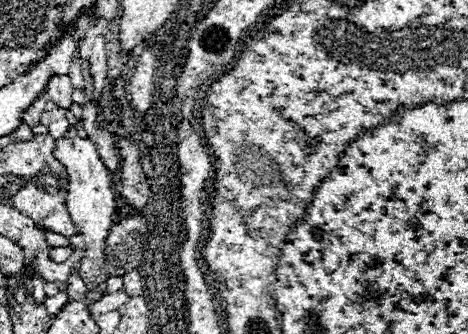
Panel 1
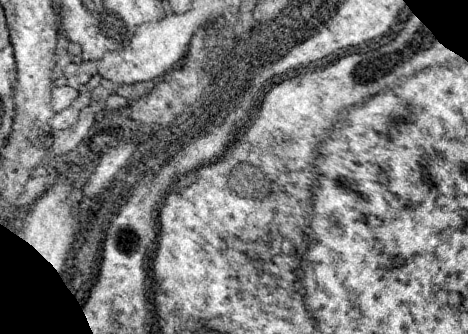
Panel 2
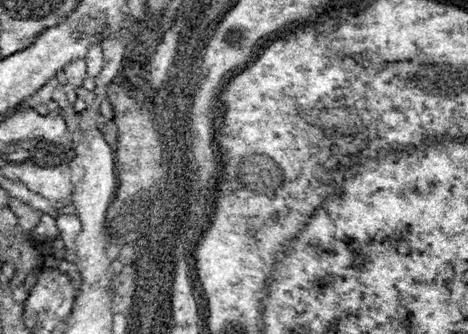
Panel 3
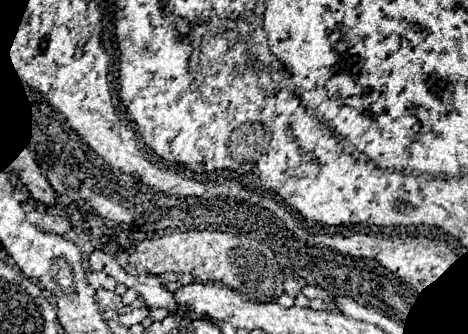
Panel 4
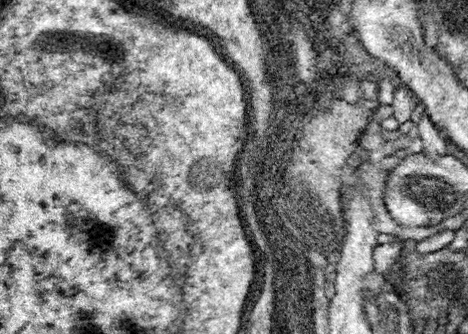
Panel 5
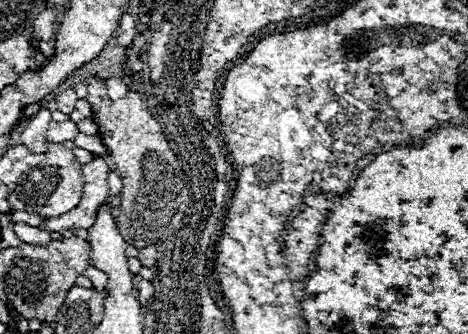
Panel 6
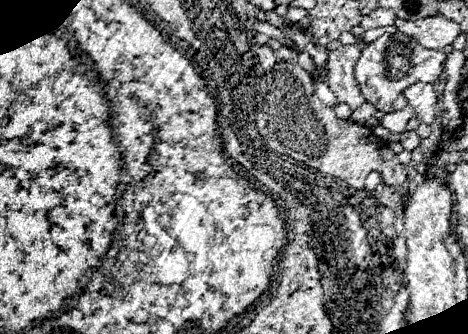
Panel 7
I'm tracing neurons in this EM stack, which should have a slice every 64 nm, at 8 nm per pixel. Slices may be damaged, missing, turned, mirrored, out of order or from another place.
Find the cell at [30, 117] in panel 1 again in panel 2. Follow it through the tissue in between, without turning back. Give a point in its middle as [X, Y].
[63, 59]

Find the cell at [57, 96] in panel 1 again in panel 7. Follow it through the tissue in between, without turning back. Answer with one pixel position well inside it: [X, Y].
[410, 140]

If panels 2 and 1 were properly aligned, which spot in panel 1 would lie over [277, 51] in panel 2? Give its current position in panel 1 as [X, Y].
[180, 281]

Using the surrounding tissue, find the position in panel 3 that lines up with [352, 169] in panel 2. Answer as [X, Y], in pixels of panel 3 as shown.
[307, 263]

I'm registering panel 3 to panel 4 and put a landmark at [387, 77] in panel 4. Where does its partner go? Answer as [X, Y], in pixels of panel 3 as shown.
[356, 297]

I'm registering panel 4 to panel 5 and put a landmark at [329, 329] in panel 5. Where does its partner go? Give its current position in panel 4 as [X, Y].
[352, 317]

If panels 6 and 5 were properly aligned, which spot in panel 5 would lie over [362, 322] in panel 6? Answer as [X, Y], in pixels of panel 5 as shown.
[110, 326]

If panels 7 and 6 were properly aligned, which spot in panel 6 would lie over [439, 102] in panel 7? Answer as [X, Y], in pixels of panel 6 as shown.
[24, 125]

